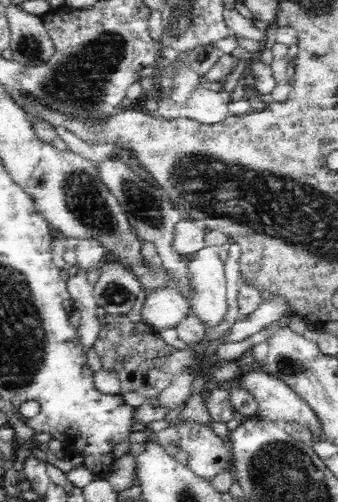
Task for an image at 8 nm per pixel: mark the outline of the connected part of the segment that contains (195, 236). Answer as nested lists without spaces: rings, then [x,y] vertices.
[[[186,216],[181,221],[177,221],[173,231],[173,250],[182,257],[190,258],[193,253],[204,249],[205,227],[205,222],[191,220]]]

